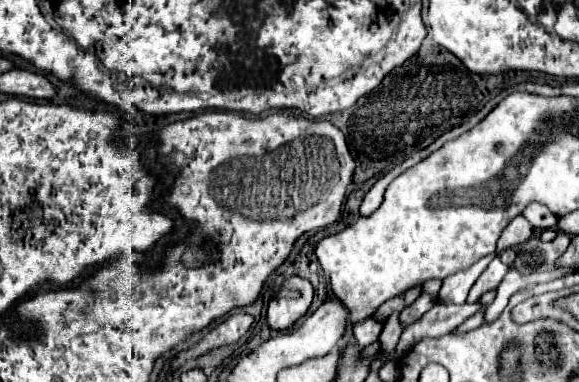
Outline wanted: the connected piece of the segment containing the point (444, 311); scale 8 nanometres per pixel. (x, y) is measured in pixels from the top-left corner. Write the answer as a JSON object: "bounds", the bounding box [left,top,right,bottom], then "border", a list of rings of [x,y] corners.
{"bounds":[396,303,480,359],"border":[[[436,303],[428,313],[422,315],[422,319],[418,319],[416,323],[412,323],[410,327],[406,327],[402,331],[402,339],[396,347],[396,359],[400,355],[404,355],[406,351],[410,351],[422,337],[440,337],[446,335],[450,331],[454,331],[458,325],[462,325],[470,315],[474,315],[480,309],[478,303],[474,305],[444,305],[444,303]]]}

